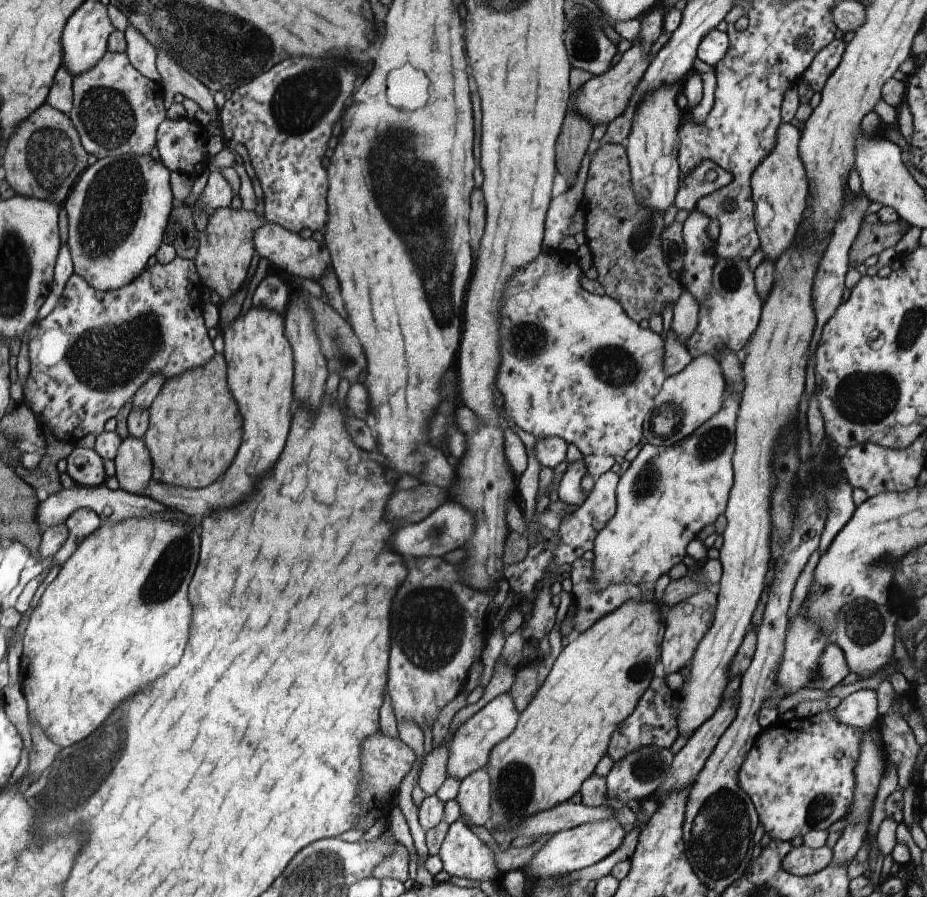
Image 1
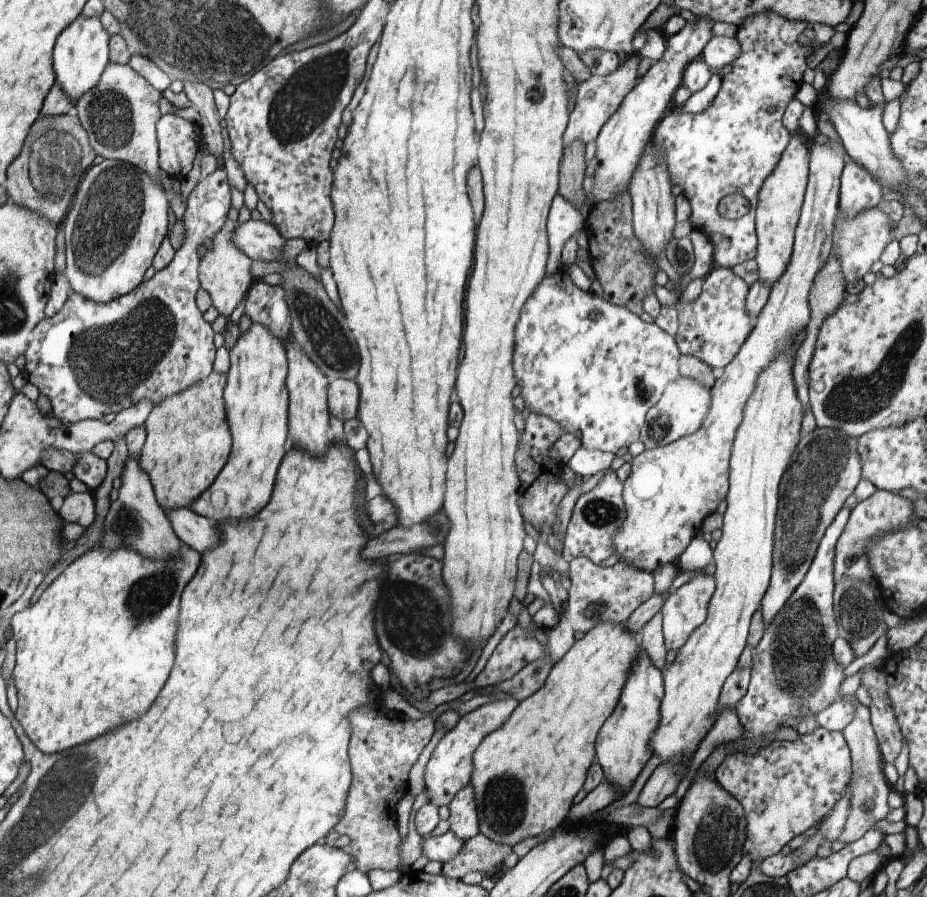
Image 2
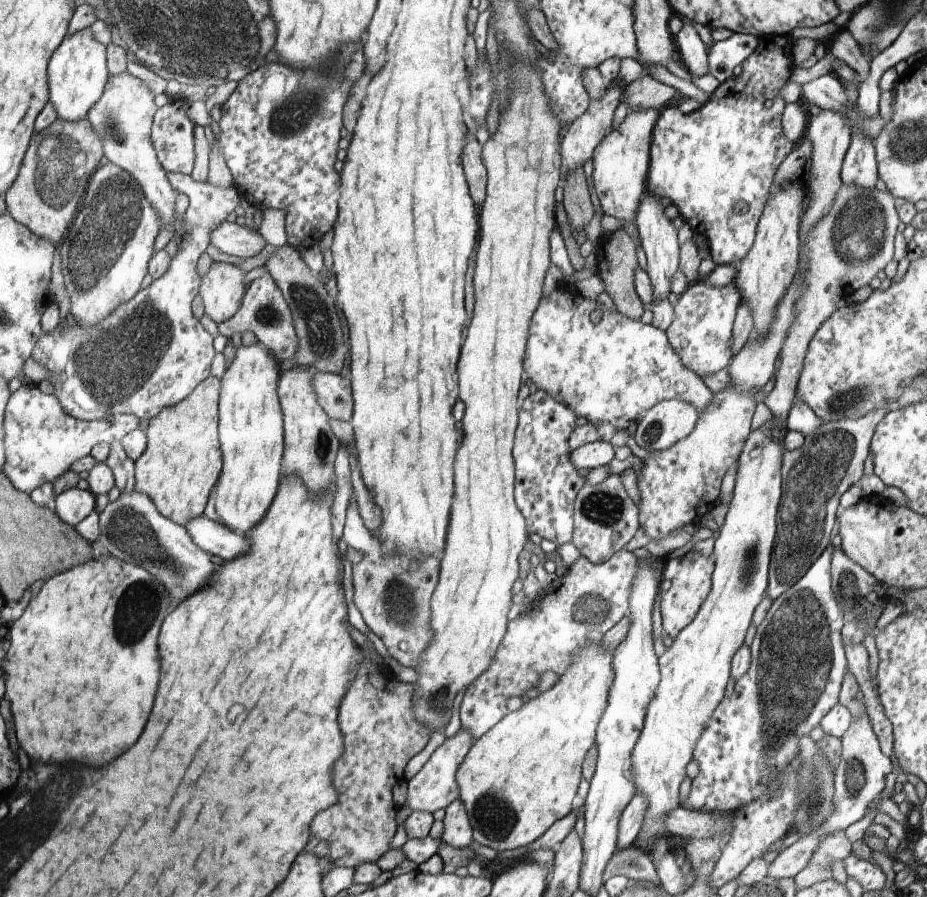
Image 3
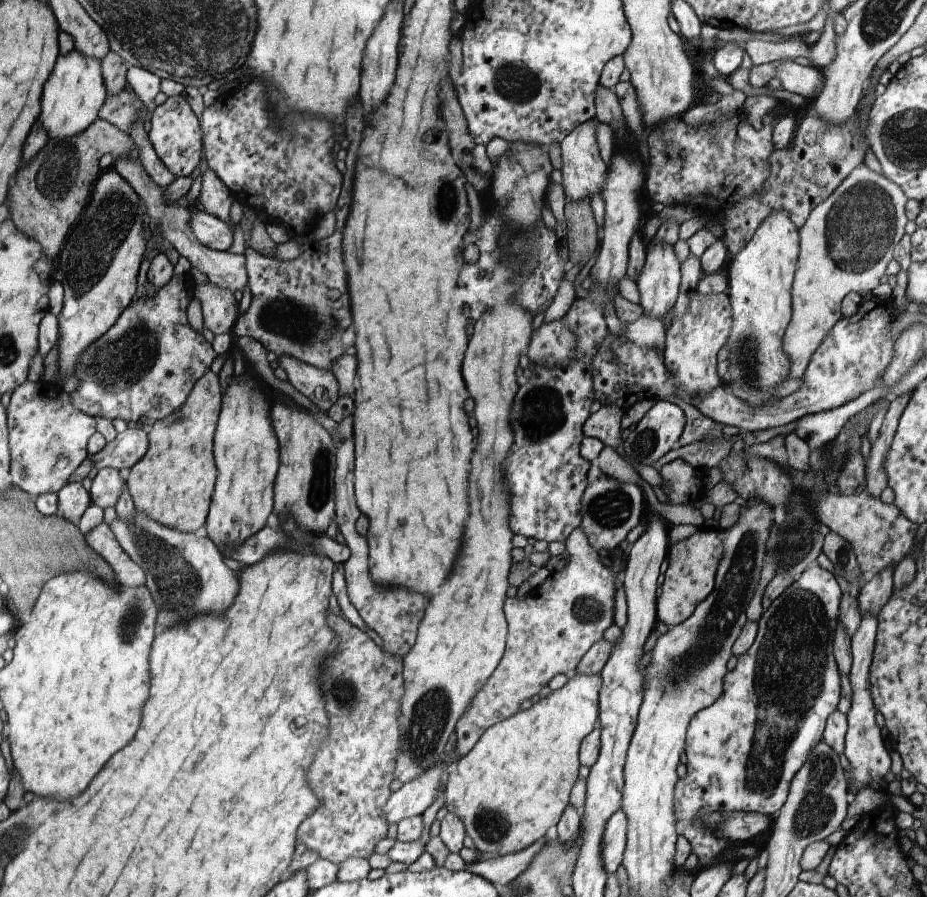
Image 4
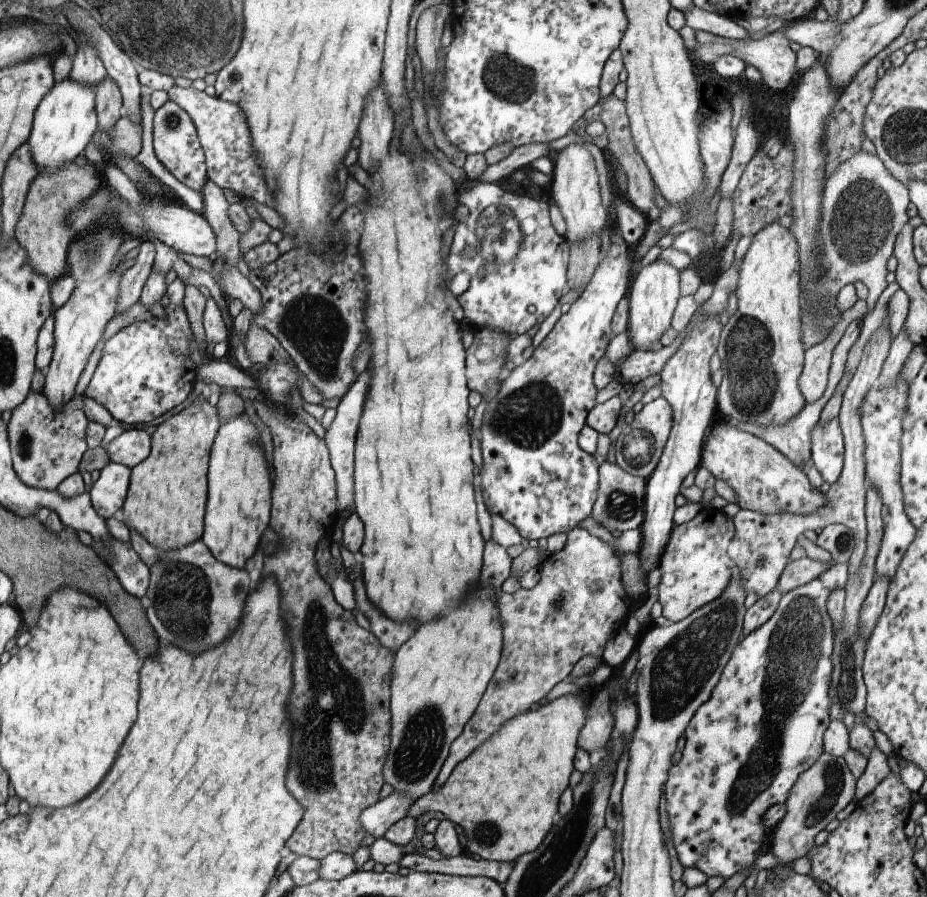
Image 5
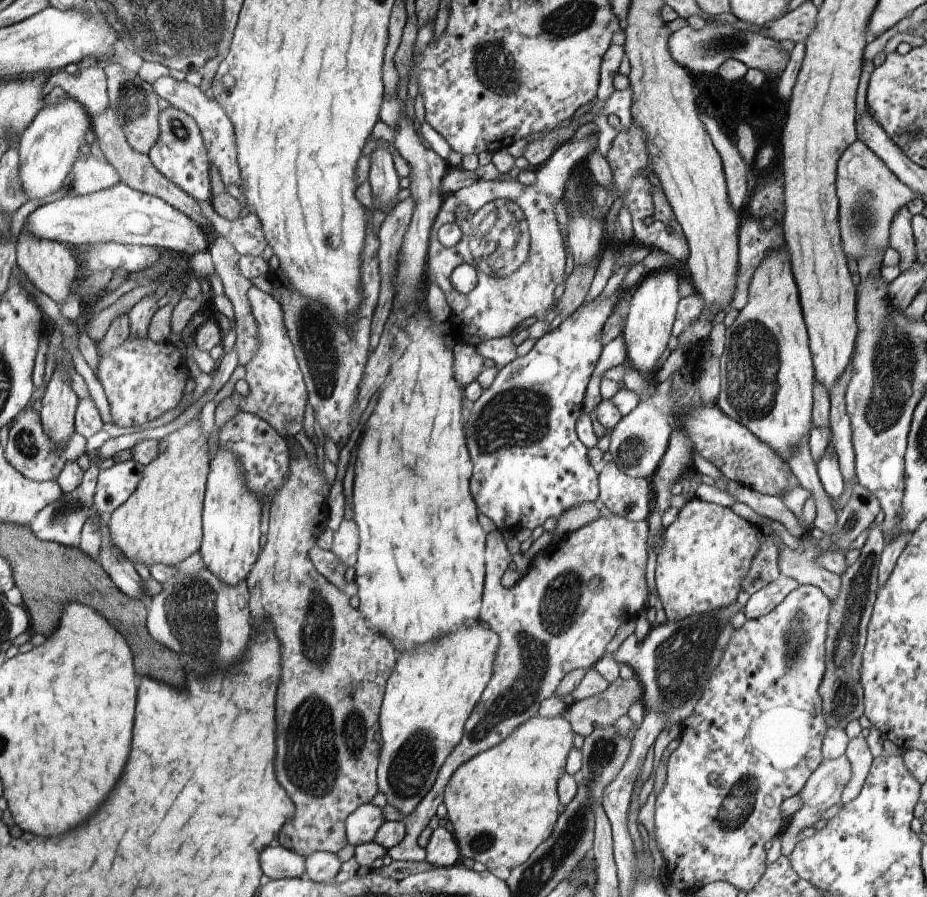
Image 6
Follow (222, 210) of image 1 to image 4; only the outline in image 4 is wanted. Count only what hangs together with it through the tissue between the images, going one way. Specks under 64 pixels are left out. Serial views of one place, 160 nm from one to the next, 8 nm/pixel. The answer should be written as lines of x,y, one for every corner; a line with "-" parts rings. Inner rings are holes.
212,283
198,285
196,299
200,301
205,327
218,334
232,334
239,316
239,308
234,294

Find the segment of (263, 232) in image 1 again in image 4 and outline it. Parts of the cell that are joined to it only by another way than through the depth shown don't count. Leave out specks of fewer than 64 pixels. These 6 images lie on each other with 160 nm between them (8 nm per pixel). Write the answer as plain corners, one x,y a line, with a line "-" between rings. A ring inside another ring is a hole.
194,213
191,227
195,237
213,251
228,252
232,246
233,228
212,214

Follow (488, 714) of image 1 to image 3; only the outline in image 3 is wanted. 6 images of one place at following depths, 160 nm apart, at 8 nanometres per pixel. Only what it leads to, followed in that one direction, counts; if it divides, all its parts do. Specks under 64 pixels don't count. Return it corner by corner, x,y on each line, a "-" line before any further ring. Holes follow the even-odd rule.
462,726
453,736
446,737
444,742
433,751
421,770
408,780
407,799
404,805
408,805
414,811
433,813
439,808
446,808
453,800
458,799
460,791
456,773
475,742
474,735

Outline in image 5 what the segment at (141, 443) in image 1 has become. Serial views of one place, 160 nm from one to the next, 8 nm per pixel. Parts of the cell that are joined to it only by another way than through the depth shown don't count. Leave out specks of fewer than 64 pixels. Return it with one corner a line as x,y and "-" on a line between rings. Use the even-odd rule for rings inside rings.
202,539
192,544
158,552
155,565
149,568
151,581
146,591
146,598
150,600
145,615
155,630
155,634
166,645
176,645
194,654
216,646
228,636
230,628
237,628
244,614
246,597
254,584
255,575
248,574
244,569
226,566
219,561

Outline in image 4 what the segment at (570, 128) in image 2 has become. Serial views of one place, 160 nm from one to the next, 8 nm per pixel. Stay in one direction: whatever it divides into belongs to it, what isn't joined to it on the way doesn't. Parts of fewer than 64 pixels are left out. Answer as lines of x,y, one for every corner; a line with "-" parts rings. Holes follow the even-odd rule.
592,118
579,124
561,142
561,155
563,168
561,170
563,189
567,200
577,201
586,197
592,198
594,194
601,194
601,186
608,174
608,165
602,161
598,142
596,141
596,125
598,120

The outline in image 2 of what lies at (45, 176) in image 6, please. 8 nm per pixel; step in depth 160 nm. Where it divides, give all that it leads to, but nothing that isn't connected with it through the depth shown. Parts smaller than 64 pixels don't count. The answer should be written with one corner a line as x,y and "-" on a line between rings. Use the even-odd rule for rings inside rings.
80,15
74,21
74,26
70,26
70,30
62,34
62,38
57,38
58,54
53,54
53,66
58,66
57,83
65,93
68,93
73,104
101,80
102,73
105,72
106,65
110,61
110,38
112,38
111,34
98,15
91,17

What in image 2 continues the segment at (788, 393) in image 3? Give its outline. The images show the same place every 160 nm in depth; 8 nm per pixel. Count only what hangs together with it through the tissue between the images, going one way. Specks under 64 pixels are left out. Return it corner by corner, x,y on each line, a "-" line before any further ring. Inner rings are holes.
876,207
862,210
852,220
844,220
839,213
835,218
833,230
833,252
841,264
842,274
846,282
858,282
870,270
872,264
881,258
884,249
893,241
893,229
888,215

